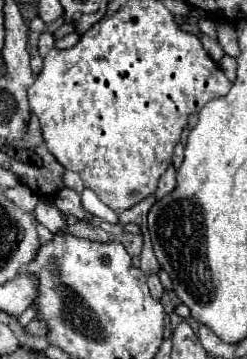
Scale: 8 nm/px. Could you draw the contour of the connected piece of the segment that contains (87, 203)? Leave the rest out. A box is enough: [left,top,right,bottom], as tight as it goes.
[81,189,119,225]

